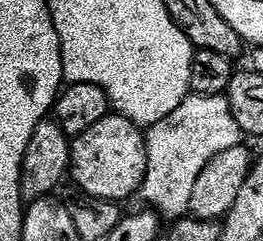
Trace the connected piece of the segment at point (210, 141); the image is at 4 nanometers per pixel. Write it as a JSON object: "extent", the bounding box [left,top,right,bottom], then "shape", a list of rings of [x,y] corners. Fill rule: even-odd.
{"extent":[140,95,244,219],"shape":[[[226,95],[188,96],[180,103],[180,107],[176,107],[176,111],[172,111],[172,115],[168,115],[166,119],[160,119],[160,123],[149,126],[144,136],[146,138],[146,174],[140,190],[140,198],[142,197],[143,203],[146,204],[143,206],[149,207],[163,218],[170,217],[169,219],[181,218],[189,210],[192,203],[192,187],[195,186],[196,179],[204,171],[204,167],[208,167],[208,163],[216,159],[220,151],[228,151],[228,147],[236,147],[244,141],[242,128],[240,123],[236,123],[236,115],[232,115],[230,99]]]}

